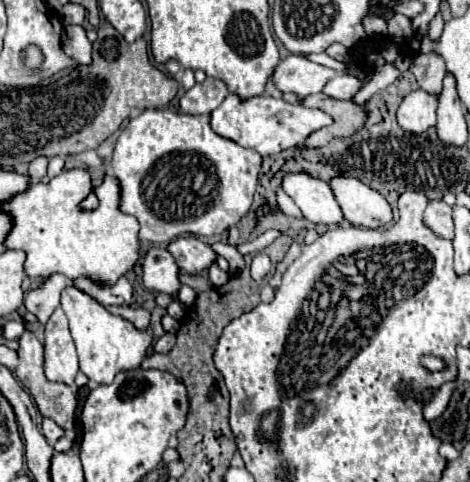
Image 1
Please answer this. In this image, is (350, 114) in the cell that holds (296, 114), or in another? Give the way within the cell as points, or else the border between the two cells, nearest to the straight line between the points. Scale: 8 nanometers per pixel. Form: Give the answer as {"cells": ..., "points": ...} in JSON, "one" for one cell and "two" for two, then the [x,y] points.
{"cells":"two","points":[[297,103],[303,105],[303,107],[320,109],[333,118],[332,125],[318,131],[313,131],[313,134],[310,134],[304,142]]}

